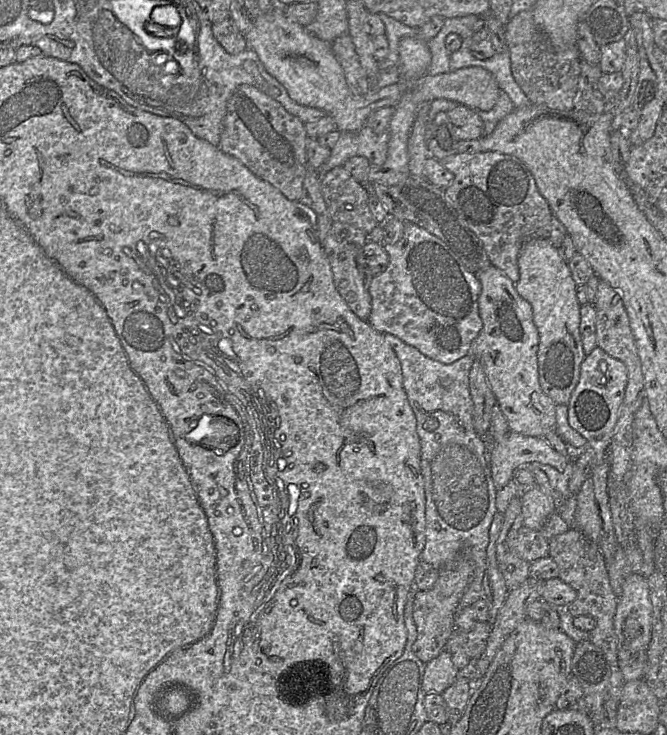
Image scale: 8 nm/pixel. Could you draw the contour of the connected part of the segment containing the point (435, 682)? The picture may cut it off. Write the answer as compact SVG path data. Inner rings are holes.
M443 649L436 658L425 664L422 689L425 694L442 694L458 676L451 653Z

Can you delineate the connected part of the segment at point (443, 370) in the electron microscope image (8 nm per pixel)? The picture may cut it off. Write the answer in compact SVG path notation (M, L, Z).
M383 334L383 336L400 362L403 388L416 418L416 431L420 441L420 466L424 481L426 521L425 544L420 558L437 570L454 564L461 557L468 558L473 564L473 577L456 608L457 614L484 597L483 577L486 569L489 529L497 512L497 490L491 475L485 439L477 434L473 422L469 371L475 358L467 355L452 364L442 364L424 356L392 334Z

